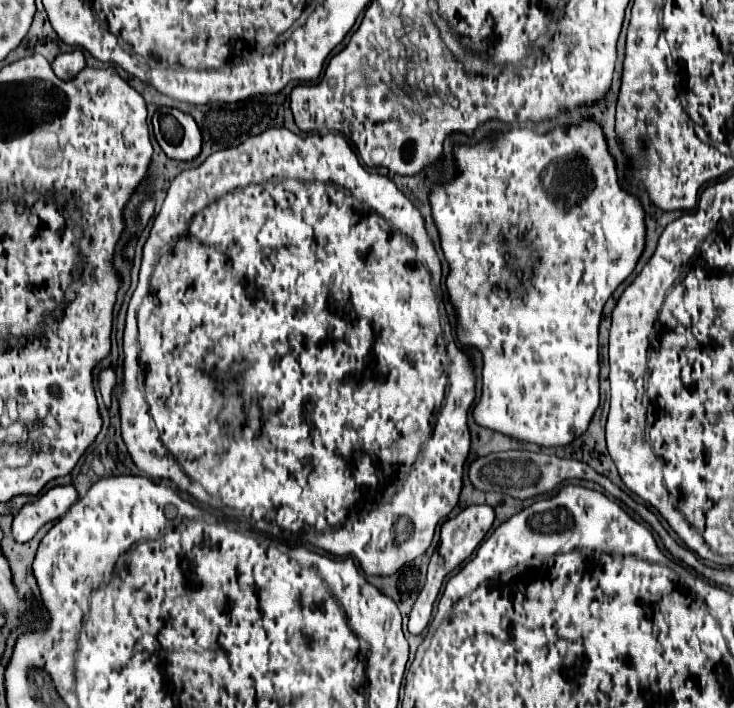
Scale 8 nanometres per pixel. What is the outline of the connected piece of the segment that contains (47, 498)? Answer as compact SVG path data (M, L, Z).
M72 484L54 486L30 504L24 504L12 522L12 536L16 542L28 542L34 534L52 520L62 518L68 508L78 500Z

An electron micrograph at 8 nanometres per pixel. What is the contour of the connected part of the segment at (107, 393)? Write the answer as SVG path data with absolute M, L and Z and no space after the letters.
M102 368L98 374L98 388L102 394L102 400L106 406L110 406L110 396L112 396L112 388L116 384L116 374L112 368Z

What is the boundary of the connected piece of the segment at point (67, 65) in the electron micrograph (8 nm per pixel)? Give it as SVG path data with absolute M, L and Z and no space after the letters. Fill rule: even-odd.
M80 50L60 54L60 56L56 56L56 60L52 62L52 70L54 70L54 74L56 74L60 80L70 80L70 78L74 78L84 66L86 66L86 62L84 62L84 54L82 54Z

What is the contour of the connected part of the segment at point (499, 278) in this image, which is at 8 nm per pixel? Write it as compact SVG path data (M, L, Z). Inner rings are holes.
M582 122L578 126L570 128L556 128L550 134L536 134L526 128L514 128L508 134L500 136L494 144L482 142L478 146L460 146L454 150L456 166L460 174L456 180L452 180L446 186L436 186L430 194L432 204L432 216L436 220L436 226L440 230L440 245L445 259L450 264L450 276L454 278L452 286L462 286L464 294L460 298L458 310L458 338L462 344L476 346L484 356L484 368L482 368L482 398L474 406L474 418L480 426L496 430L500 434L534 442L538 446L564 446L572 442L576 436L580 436L592 418L592 414L598 408L600 392L598 392L598 324L606 300L612 296L612 292L630 276L634 270L642 250L644 250L644 210L640 202L626 194L616 176L614 160L608 154L604 134L600 126L592 122ZM508 242L516 242L516 260L514 260L514 248L508 248Z

